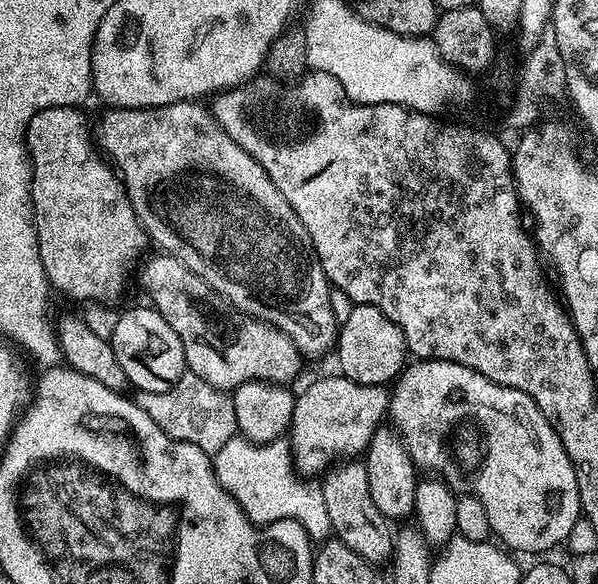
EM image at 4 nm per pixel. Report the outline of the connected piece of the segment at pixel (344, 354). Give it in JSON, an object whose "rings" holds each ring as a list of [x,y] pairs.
{"rings":[[[355,305],[352,315],[340,322],[336,354],[341,376],[361,385],[389,386],[408,364],[404,331],[384,311],[371,305]]]}

